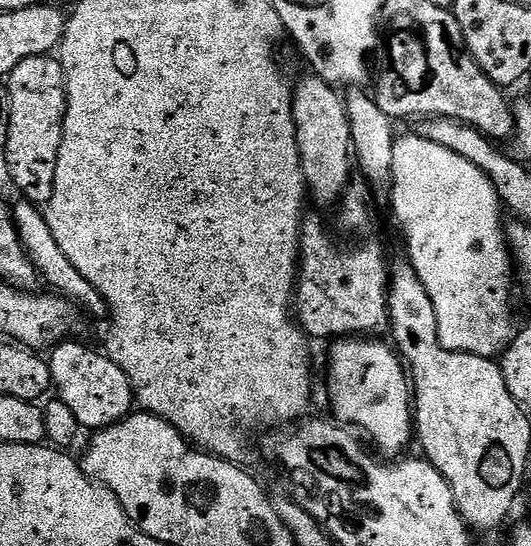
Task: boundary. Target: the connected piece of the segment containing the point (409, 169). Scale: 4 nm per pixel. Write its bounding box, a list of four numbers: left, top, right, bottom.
[391,133,515,359]

